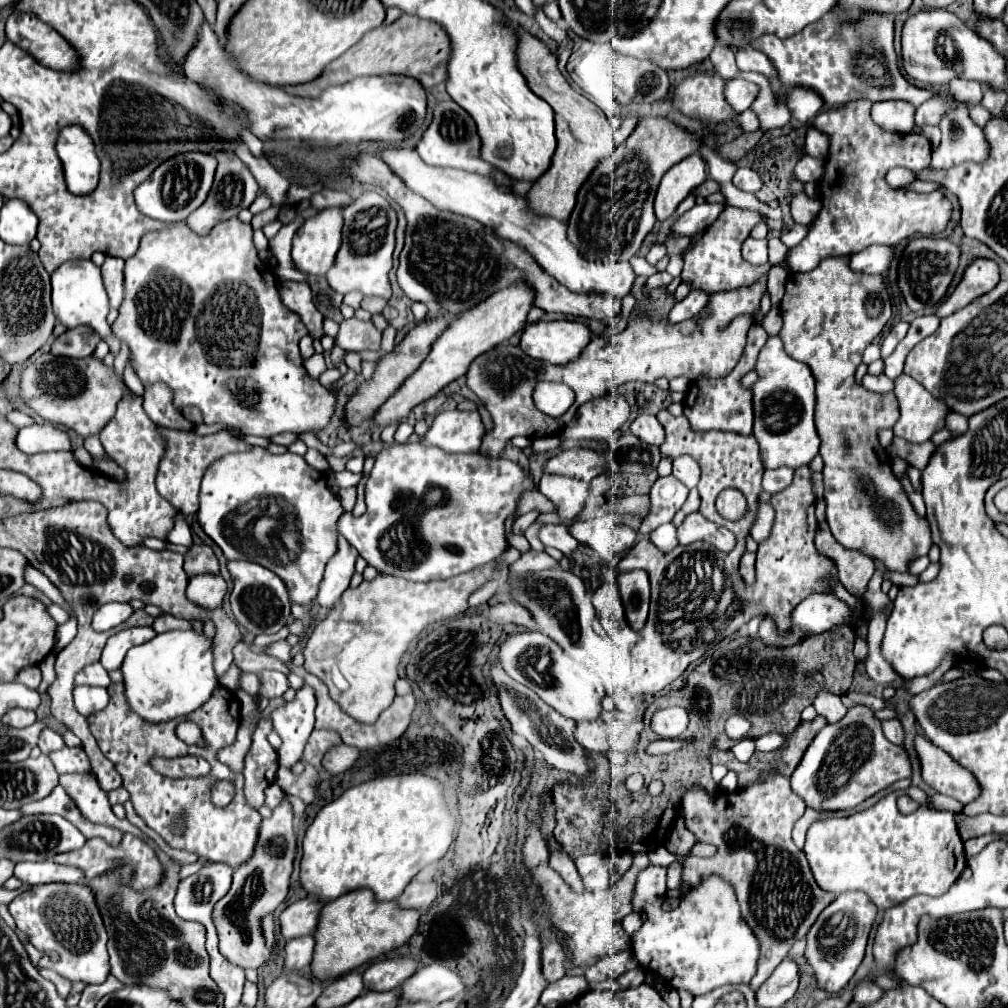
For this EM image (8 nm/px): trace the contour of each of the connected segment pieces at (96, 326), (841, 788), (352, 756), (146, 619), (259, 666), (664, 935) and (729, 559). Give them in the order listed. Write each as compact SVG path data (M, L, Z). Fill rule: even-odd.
M90 259L66 261L52 273L52 307L56 319L64 323L68 329L78 325L88 325L94 331L98 331L103 340L114 336L111 327L106 323L108 297L102 283L102 273L100 267L96 267Z
M852 707L838 723L826 725L810 743L800 765L792 773L792 791L816 811L854 809L864 799L890 787L898 779L912 775L906 751L890 743L868 707Z
M342 743L342 745L332 747L332 749L324 755L322 767L324 767L330 775L338 775L338 773L348 771L348 769L354 765L356 759L358 759L358 749Z
M143 609L137 610L124 623L120 623L118 627L114 627L114 633L122 631L122 629L130 629L130 627L152 626L153 622L154 618L149 616Z
M238 643L234 647L234 663L242 671L250 671L250 673L260 673L262 669L276 669L276 671L282 671L286 675L290 673L286 663L282 663L270 655L258 655L246 643Z
M648 865L640 871L634 883L632 895L633 910L642 915L642 927L632 937L632 953L644 971L652 971L672 989L684 989L692 995L704 995L722 985L750 983L756 973L756 963L760 957L758 939L740 915L740 907L734 889L722 881L718 875L710 875L700 887L692 889L676 909L664 912L662 904L666 899L666 869L660 865Z
M660 411L656 417L662 423L664 433L666 433L666 439L660 445L660 455L668 457L668 459L676 459L680 455L690 455L692 459L698 461L698 465L702 469L702 477L700 477L700 483L698 483L698 491L702 500L700 513L708 521L724 525L726 529L730 529L736 535L736 547L730 553L720 553L720 563L726 569L724 571L726 579L730 579L730 583L732 583L732 573L728 571L730 569L728 565L738 565L738 561L740 561L740 557L744 553L744 537L750 531L750 525L754 521L758 493L762 491L762 485L760 485L762 461L760 461L760 453L758 453L758 441L754 439L754 435L738 435L738 433L728 433L728 431L696 433L696 431L690 429L690 423L686 421L684 415L672 417L668 411ZM728 487L742 491L746 495L746 501L748 501L748 513L738 521L726 521L716 511L716 497L718 497L720 491L724 491Z

